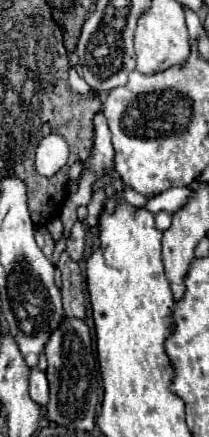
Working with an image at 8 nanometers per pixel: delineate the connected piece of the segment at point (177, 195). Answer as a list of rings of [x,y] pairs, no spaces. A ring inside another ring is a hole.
[[[168,188],[166,192],[154,196],[152,200],[148,200],[148,204],[144,206],[146,210],[150,210],[152,214],[158,214],[162,210],[166,212],[176,212],[190,196],[190,188]]]

